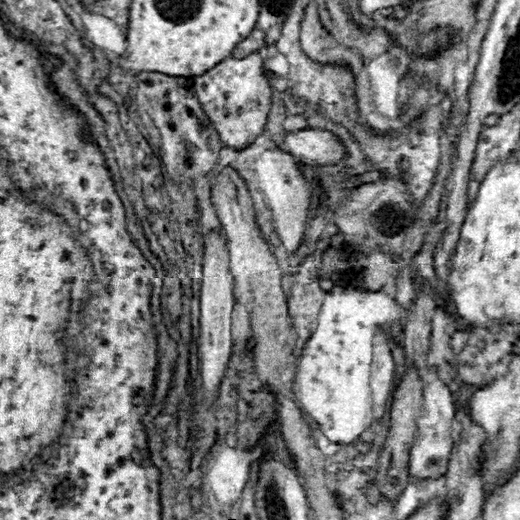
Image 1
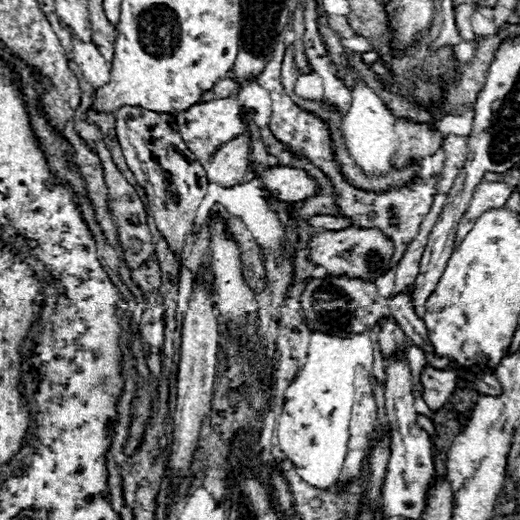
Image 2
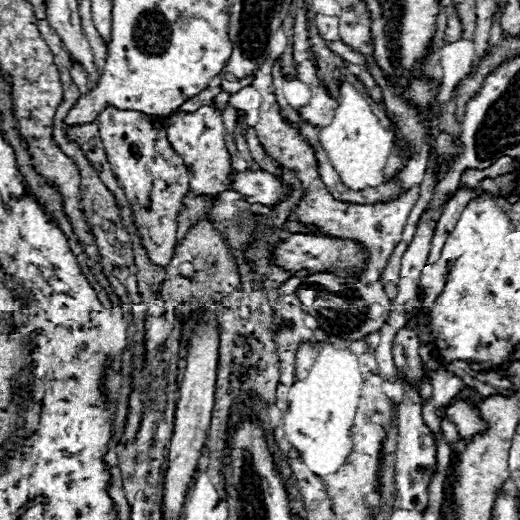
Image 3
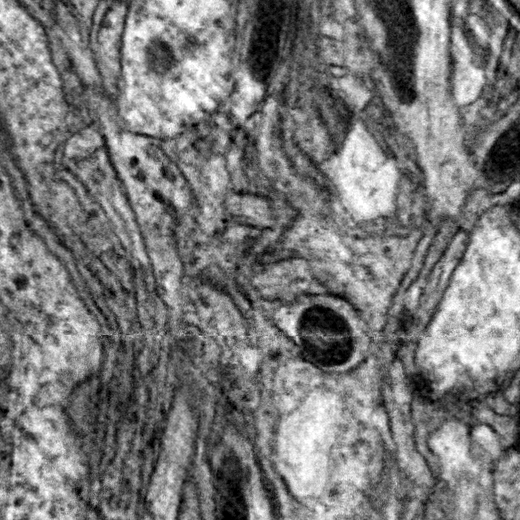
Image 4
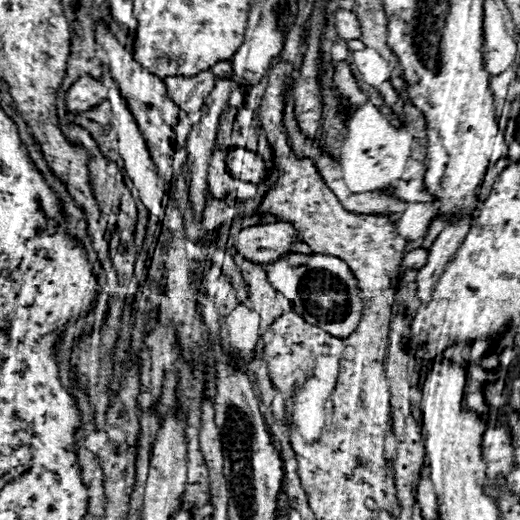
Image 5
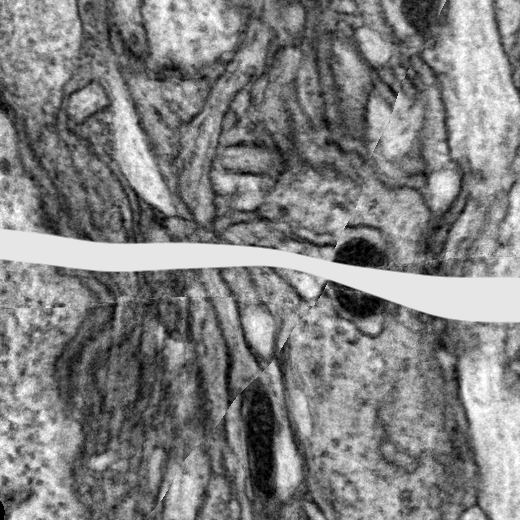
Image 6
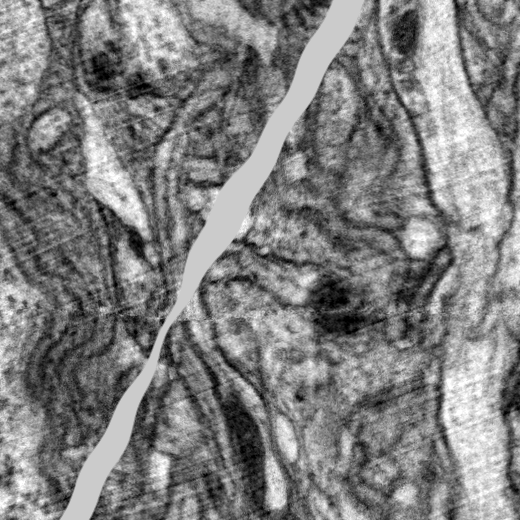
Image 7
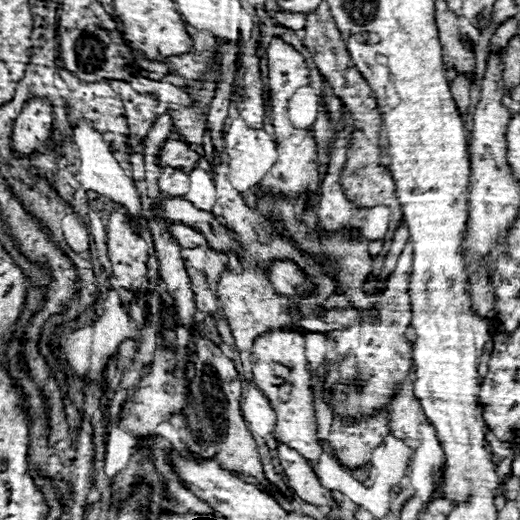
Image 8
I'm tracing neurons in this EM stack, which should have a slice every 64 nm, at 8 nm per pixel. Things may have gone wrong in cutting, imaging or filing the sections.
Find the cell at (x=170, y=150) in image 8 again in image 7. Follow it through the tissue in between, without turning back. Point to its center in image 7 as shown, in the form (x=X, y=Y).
(x=207, y=171)

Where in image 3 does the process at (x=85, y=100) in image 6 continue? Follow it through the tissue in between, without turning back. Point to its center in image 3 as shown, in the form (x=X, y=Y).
(x=171, y=35)

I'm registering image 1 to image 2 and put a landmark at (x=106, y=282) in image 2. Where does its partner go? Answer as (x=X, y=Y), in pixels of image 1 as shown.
(x=129, y=256)

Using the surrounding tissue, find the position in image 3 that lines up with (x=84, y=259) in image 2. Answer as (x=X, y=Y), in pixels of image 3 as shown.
(x=72, y=265)

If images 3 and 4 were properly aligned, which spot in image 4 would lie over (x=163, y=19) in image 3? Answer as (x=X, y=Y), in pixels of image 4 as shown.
(x=174, y=44)

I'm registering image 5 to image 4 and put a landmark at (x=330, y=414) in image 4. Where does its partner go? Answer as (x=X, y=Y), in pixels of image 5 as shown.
(x=332, y=373)

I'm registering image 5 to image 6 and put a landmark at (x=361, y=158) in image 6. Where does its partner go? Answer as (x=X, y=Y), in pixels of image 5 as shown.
(x=334, y=174)

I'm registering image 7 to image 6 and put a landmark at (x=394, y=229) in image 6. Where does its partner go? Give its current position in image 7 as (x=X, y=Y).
(x=368, y=272)

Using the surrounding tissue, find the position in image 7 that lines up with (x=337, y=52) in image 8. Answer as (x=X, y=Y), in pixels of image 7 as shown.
(x=379, y=77)

